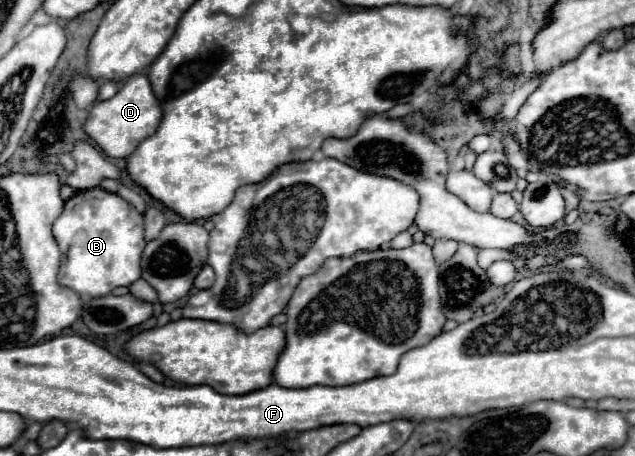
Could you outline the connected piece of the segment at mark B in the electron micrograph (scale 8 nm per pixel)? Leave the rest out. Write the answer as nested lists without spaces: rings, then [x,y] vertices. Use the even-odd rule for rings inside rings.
[[[100,187],[78,191],[64,203],[64,211],[54,221],[52,233],[62,251],[58,281],[64,287],[82,295],[102,297],[140,277],[140,257],[142,247],[146,247],[144,215],[120,195]]]

